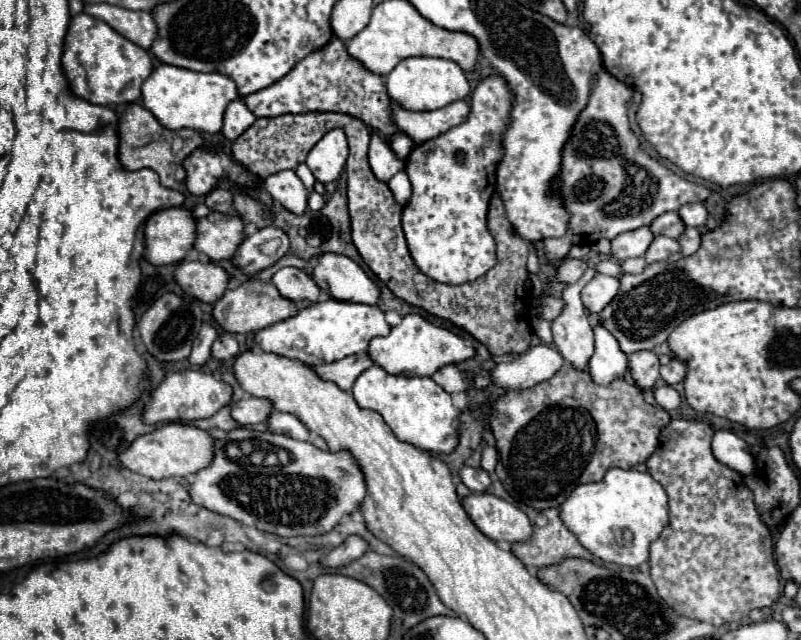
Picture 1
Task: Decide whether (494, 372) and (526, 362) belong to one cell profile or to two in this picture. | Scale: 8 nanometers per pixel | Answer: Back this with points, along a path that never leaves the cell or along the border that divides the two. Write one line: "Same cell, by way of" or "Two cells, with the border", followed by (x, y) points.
Same cell, by way of (510, 373)

